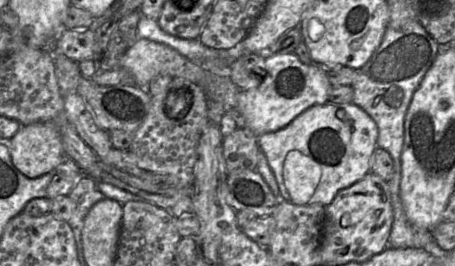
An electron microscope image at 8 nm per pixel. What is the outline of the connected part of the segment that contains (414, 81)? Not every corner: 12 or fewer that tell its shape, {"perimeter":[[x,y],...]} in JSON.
{"perimeter":[[418,20],[387,27],[352,103],[400,173],[404,120],[439,44]]}

